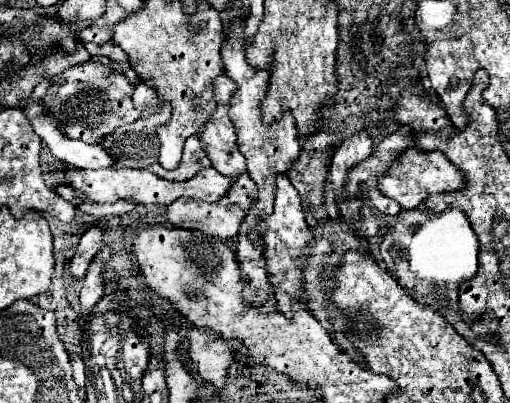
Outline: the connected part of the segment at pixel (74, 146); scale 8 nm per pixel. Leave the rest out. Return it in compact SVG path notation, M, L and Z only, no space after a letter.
M42 79L36 87L34 87L34 103L28 105L28 109L24 109L28 121L32 123L32 127L36 129L36 133L42 137L42 141L48 145L48 149L52 151L54 157L58 157L64 163L74 165L76 169L104 169L104 167L112 167L116 165L116 159L100 145L86 145L82 141L76 139L68 139L62 135L62 131L54 125L52 117L48 117L48 113L44 113L42 105L38 103L42 95L46 95L50 85L50 79Z

